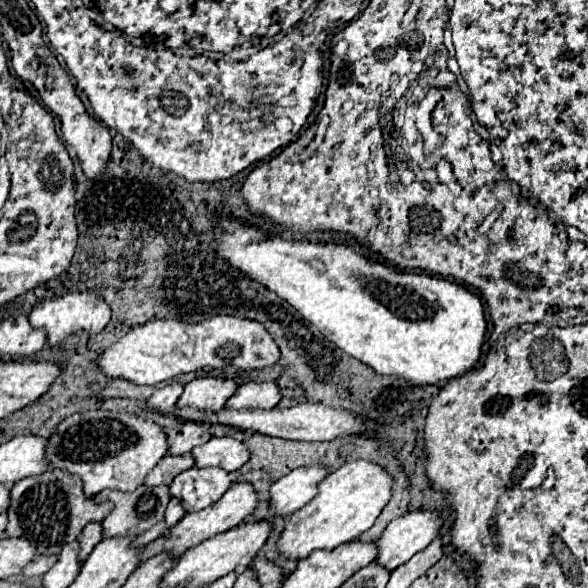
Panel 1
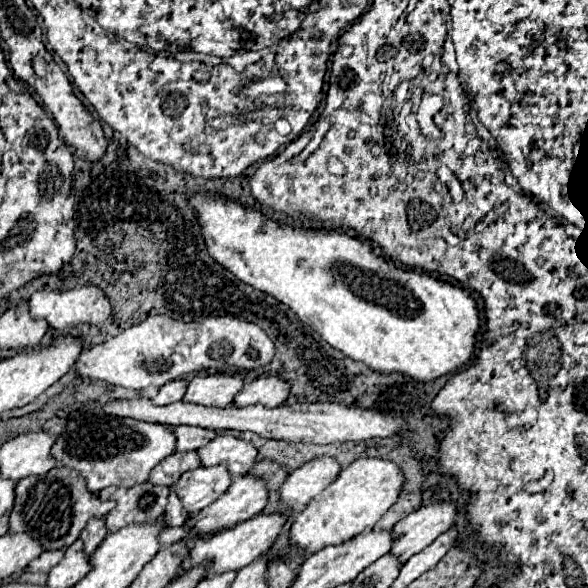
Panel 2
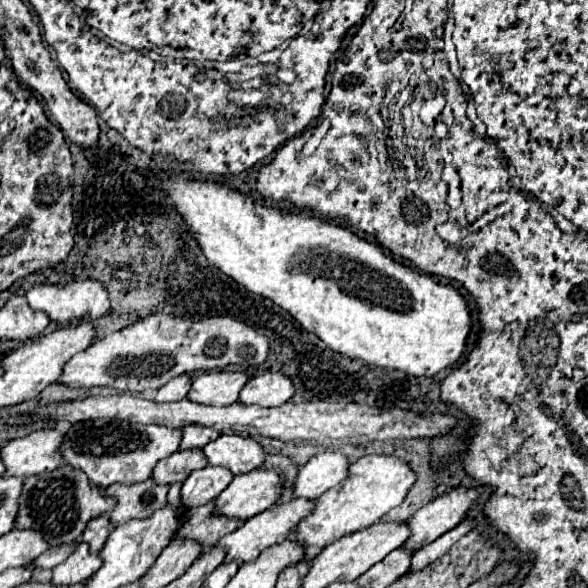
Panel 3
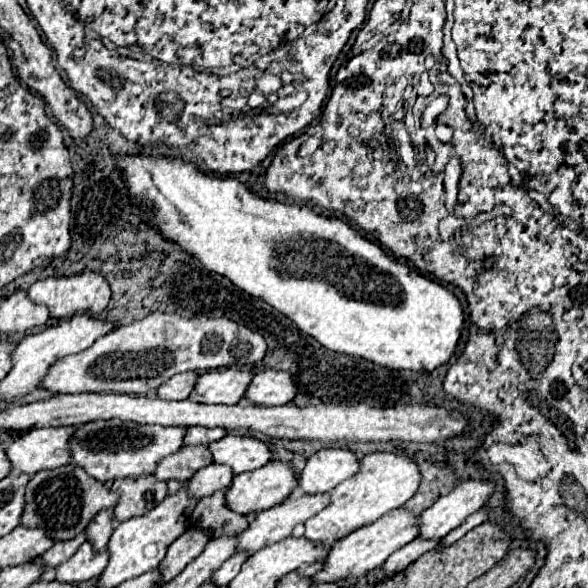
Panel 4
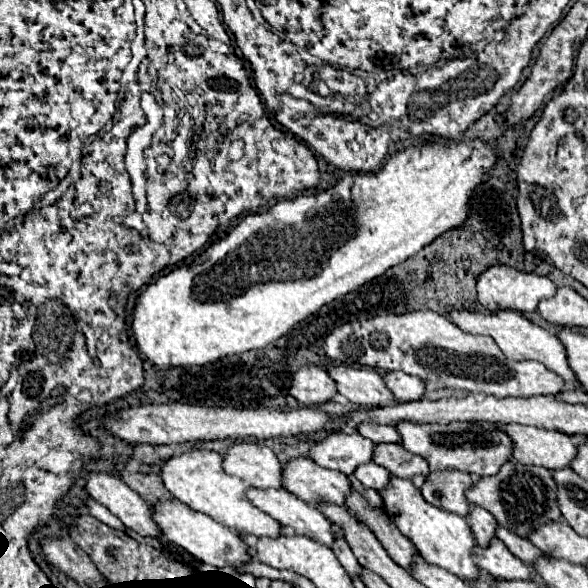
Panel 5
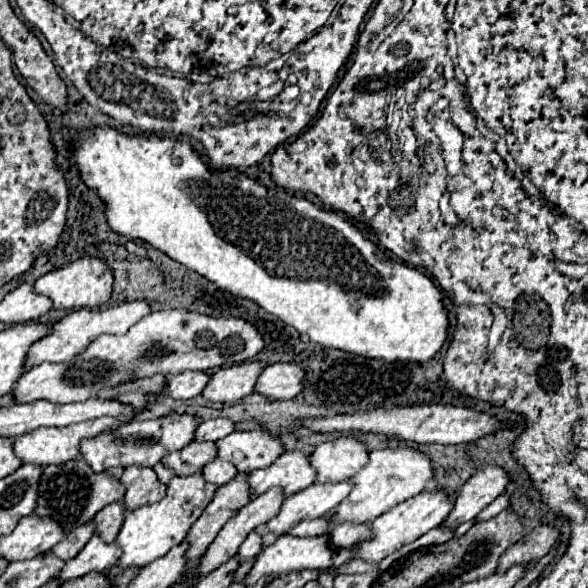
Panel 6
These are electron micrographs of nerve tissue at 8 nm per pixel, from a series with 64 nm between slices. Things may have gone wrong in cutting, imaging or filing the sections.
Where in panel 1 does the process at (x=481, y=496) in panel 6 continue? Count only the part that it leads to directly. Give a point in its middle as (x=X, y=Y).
(x=404, y=538)

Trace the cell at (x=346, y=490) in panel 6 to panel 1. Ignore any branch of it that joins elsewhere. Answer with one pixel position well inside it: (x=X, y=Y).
(x=201, y=566)

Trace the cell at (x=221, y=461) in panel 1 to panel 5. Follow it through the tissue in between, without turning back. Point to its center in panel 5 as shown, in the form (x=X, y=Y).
(x=343, y=452)

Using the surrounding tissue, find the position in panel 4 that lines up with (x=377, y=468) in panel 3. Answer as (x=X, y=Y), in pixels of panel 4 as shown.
(x=377, y=468)

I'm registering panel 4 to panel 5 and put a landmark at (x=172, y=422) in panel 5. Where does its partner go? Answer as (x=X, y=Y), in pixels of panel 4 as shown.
(x=415, y=422)

